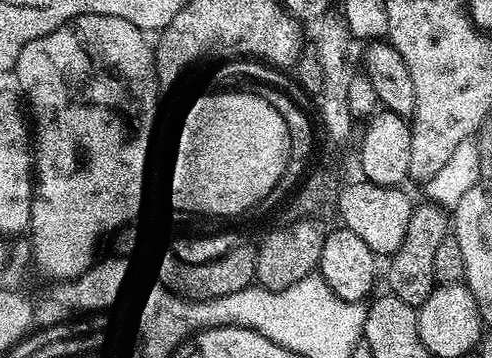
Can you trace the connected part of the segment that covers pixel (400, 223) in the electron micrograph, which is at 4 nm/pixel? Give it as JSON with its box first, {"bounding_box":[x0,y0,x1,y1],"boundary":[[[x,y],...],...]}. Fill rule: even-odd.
{"bounding_box":[339,181,414,257],"boundary":[[[359,181],[352,183],[339,192],[340,215],[344,218],[343,226],[362,237],[377,256],[391,257],[404,245],[408,236],[408,226],[412,221],[414,202],[400,187],[387,187],[377,183]]]}

